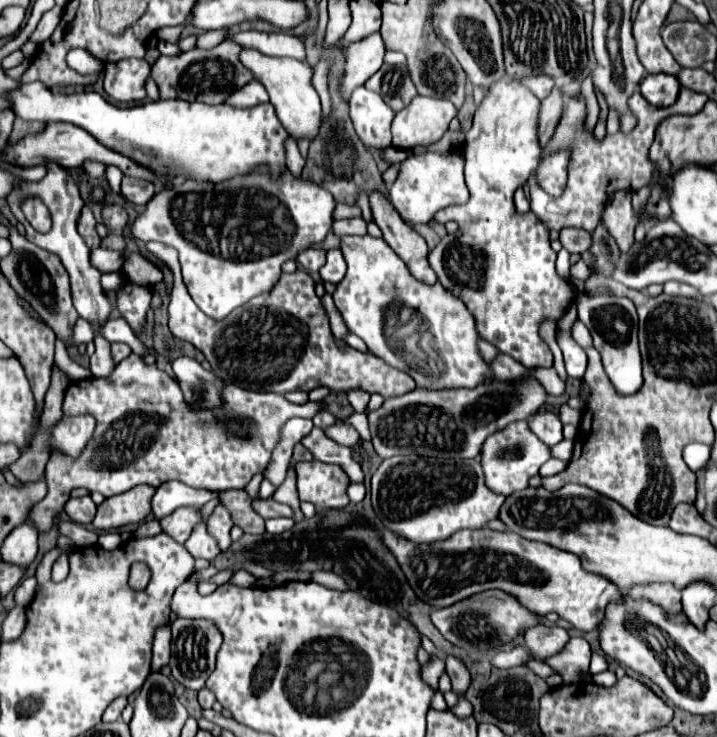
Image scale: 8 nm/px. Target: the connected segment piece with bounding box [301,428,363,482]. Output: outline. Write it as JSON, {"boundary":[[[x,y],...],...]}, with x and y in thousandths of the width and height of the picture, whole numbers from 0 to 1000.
{"boundary":[[[437,581],[420,597],[420,602],[425,608],[431,608],[442,624],[473,630],[484,640],[484,646],[490,649],[490,654],[503,654],[506,651],[506,640],[503,640],[503,632],[492,621],[492,611],[484,608],[484,605],[476,605],[476,602],[464,600],[462,594],[456,594],[448,581]]]}

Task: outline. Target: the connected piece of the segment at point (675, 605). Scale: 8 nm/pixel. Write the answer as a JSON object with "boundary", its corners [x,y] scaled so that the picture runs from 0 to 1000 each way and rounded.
{"boundary":[[[905,792],[905,795],[886,795],[877,803],[880,811],[902,811],[911,820],[919,820],[930,833],[950,830],[950,803],[936,792]]]}

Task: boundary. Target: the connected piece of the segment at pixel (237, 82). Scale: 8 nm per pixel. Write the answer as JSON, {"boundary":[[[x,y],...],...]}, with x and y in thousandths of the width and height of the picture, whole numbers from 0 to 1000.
{"boundary":[[[311,54],[294,68],[269,65],[250,76],[222,76],[211,92],[211,103],[222,117],[227,136],[261,136],[261,138],[286,138],[286,141],[311,141],[322,125],[339,119],[353,103],[339,92],[333,81],[336,60],[325,54]]]}

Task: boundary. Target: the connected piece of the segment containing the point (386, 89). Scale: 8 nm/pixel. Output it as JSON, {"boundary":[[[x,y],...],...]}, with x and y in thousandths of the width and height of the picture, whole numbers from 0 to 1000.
{"boundary":[[[534,87],[512,111],[509,117],[520,125],[526,125],[529,130],[534,130],[534,136],[551,149],[562,149],[579,130],[579,114],[573,111],[570,95],[568,90],[545,90],[545,87]]]}

